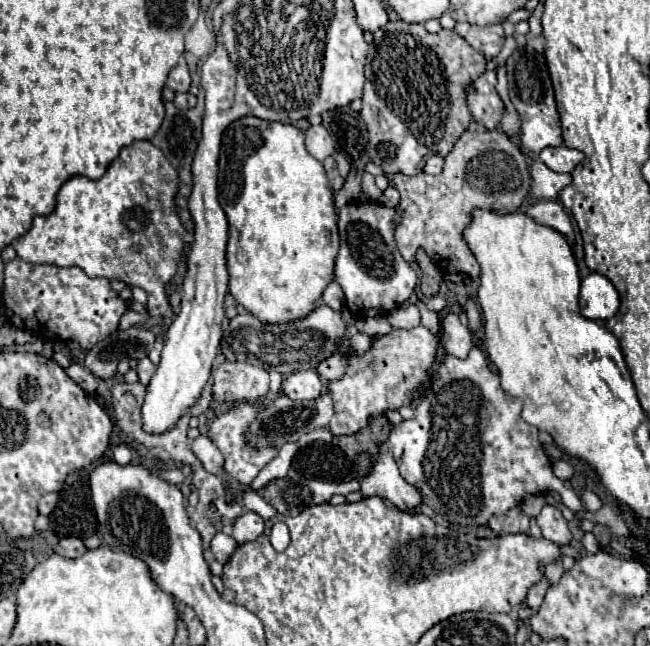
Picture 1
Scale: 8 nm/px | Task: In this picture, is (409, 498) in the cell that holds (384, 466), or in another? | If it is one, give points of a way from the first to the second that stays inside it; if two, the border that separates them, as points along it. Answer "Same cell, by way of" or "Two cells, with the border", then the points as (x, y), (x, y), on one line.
Same cell, by way of (398, 482)

